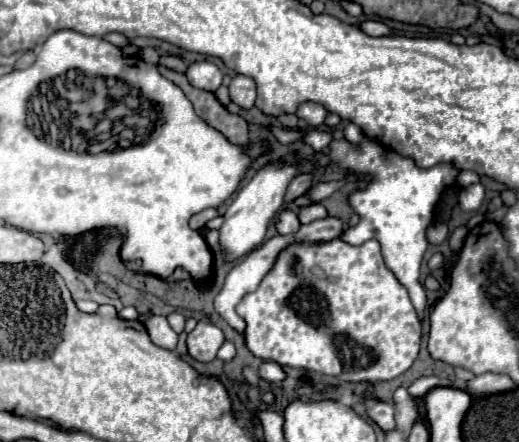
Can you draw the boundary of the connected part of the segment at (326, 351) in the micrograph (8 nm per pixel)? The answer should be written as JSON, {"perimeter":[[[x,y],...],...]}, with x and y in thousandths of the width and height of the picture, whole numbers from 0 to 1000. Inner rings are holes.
{"perimeter":[[[644,541],[636,550],[551,559],[497,654],[459,690],[459,713],[474,726],[474,785],[493,808],[682,867],[751,862],[790,835],[809,794],[809,722],[790,686],[786,658],[767,640],[759,618],[744,609],[728,545],[678,559],[659,541]]]}

